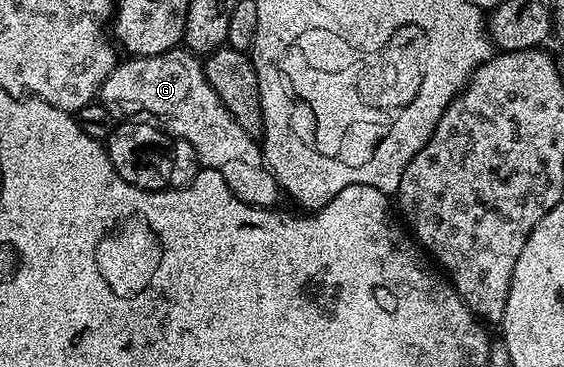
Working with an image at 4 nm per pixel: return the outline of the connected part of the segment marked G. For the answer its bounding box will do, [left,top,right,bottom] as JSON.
[97,47,276,207]

